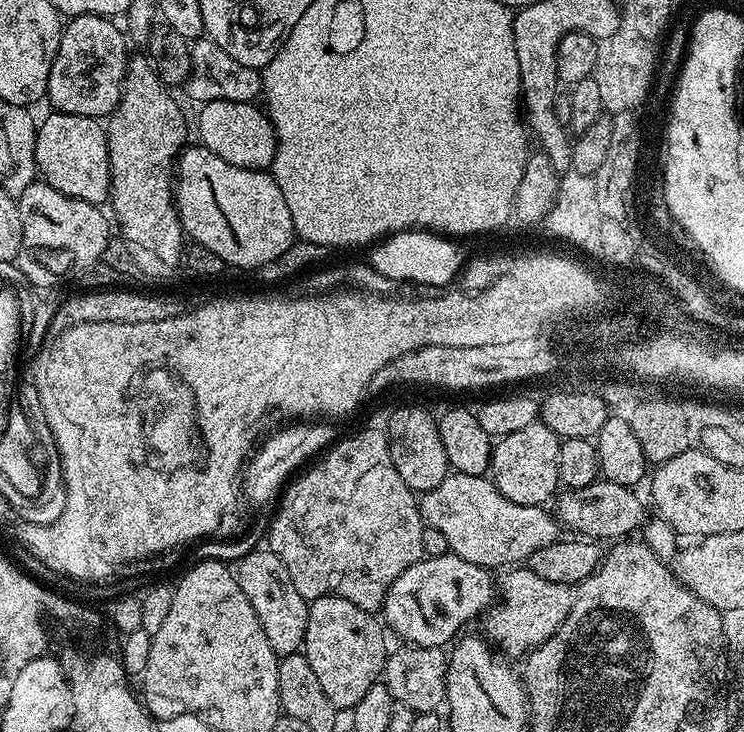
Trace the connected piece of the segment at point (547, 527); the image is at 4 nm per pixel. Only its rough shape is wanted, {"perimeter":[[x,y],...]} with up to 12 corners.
{"perimeter":[[452,472],[419,501],[450,552],[489,570],[562,536],[547,507]]}

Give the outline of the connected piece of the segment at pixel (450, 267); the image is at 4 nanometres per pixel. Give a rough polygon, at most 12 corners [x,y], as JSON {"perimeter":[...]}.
{"perimeter":[[395,232],[368,262],[403,284],[447,287],[464,269],[461,241]]}

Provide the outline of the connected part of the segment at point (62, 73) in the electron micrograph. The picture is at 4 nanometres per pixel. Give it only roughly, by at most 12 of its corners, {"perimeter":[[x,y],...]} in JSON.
{"perimeter":[[71,17],[50,66],[55,111],[111,116],[129,41],[115,19]]}

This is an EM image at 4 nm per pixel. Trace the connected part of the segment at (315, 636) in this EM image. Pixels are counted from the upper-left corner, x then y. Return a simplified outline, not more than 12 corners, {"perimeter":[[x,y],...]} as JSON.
{"perimeter":[[346,598],[309,603],[302,651],[350,710],[381,679],[381,621]]}

